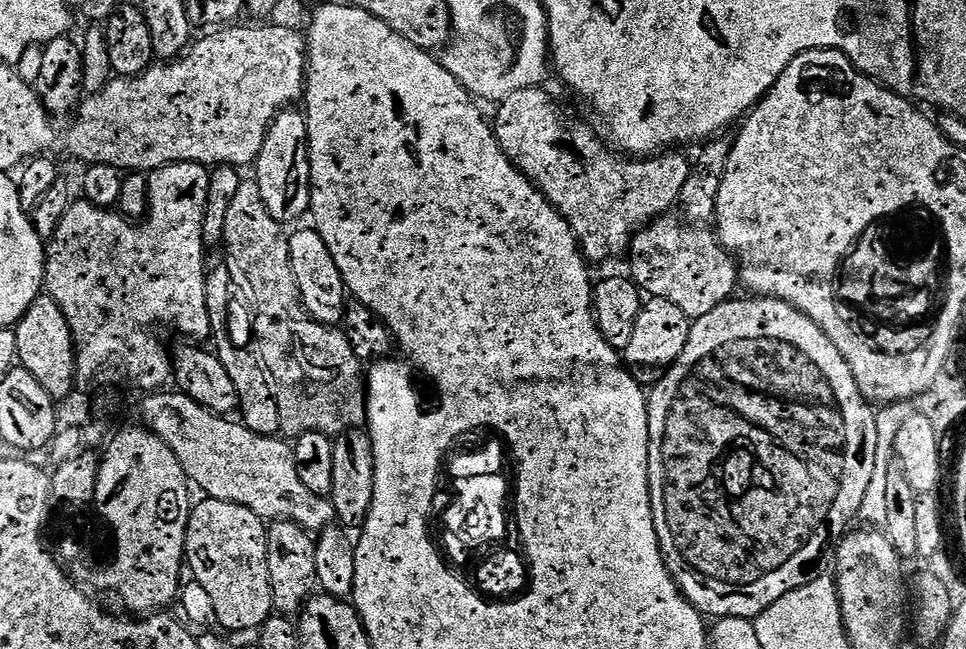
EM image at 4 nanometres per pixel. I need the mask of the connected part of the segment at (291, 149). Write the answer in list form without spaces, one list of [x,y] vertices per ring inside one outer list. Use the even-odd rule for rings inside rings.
[[[286,108],[277,113],[263,139],[259,158],[254,162],[254,179],[262,200],[276,221],[292,224],[311,207],[312,166],[309,162],[308,122],[303,111]]]

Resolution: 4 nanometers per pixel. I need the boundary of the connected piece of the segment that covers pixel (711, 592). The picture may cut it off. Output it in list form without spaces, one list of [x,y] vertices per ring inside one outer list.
[[[755,294],[749,300],[736,300],[737,298],[729,298],[724,303],[719,304],[714,310],[710,310],[710,314],[695,317],[691,321],[688,329],[688,341],[682,350],[680,357],[673,362],[672,365],[663,373],[664,376],[656,384],[656,389],[651,389],[648,396],[648,425],[650,426],[650,442],[648,443],[648,471],[652,481],[652,499],[664,507],[664,516],[662,512],[662,524],[666,529],[666,536],[672,539],[672,548],[680,555],[680,560],[693,572],[694,575],[688,581],[683,581],[682,590],[686,596],[700,609],[701,613],[709,614],[713,612],[713,617],[722,616],[742,616],[745,618],[755,618],[760,616],[770,606],[774,606],[774,602],[778,602],[778,598],[782,598],[786,594],[790,594],[790,590],[798,590],[798,586],[806,586],[811,580],[816,580],[822,574],[827,573],[833,567],[836,558],[836,549],[840,547],[840,541],[844,539],[849,531],[848,523],[853,519],[857,519],[860,507],[862,506],[862,498],[866,498],[866,489],[870,486],[870,478],[874,478],[874,470],[878,466],[876,455],[880,452],[880,428],[876,425],[877,409],[873,407],[868,400],[865,399],[864,393],[860,391],[860,384],[856,381],[856,375],[852,372],[851,365],[844,357],[844,353],[840,351],[840,347],[836,345],[835,340],[812,319],[808,313],[796,308],[790,301],[782,300],[777,296],[769,294]]]

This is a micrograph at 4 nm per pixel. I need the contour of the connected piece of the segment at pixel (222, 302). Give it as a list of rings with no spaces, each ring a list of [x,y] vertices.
[[[220,270],[216,277],[208,280],[208,313],[212,323],[211,335],[216,336],[214,351],[226,366],[226,372],[230,374],[230,382],[234,382],[234,390],[238,397],[238,412],[241,412],[242,422],[255,432],[261,432],[264,436],[272,436],[281,431],[280,414],[280,393],[276,387],[276,380],[270,374],[266,366],[264,356],[260,353],[260,341],[256,338],[254,317],[248,299],[240,289],[240,284],[234,282],[234,278],[226,271]]]

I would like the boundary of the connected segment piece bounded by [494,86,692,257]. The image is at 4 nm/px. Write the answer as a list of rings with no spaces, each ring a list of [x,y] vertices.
[[[540,86],[523,88],[499,101],[496,120],[494,116],[496,137],[505,152],[515,158],[524,174],[568,219],[576,231],[581,249],[589,257],[600,256],[603,252],[612,256],[620,256],[624,252],[625,255],[640,228],[673,211],[672,204],[674,208],[679,201],[682,186],[692,169],[689,157],[684,157],[680,150],[664,150],[647,158],[629,158],[611,147],[608,149],[590,125],[571,120],[544,90]]]

